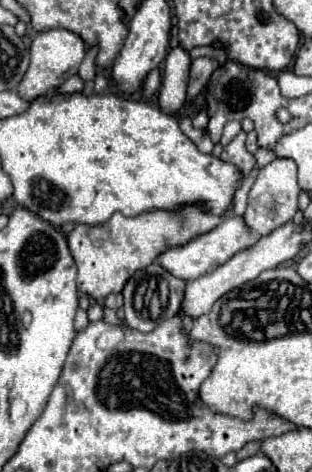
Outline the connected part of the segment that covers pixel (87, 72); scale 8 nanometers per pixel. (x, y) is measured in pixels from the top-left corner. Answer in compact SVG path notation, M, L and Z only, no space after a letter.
M90 48L90 50L88 50L88 54L84 56L82 64L80 64L80 70L78 70L78 76L80 76L84 82L88 82L88 80L92 80L92 78L96 76L94 58L96 58L96 48Z

